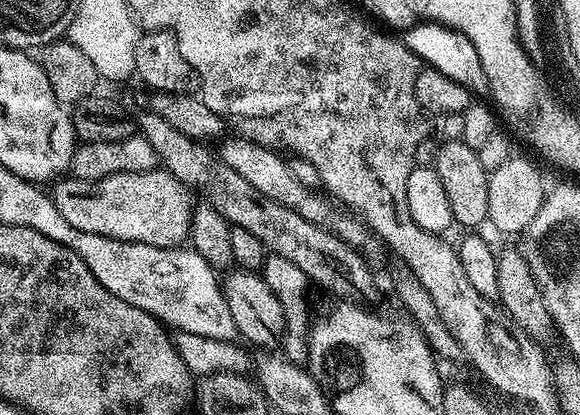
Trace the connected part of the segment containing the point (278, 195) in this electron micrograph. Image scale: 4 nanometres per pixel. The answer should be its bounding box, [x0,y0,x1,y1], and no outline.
[222,139,332,225]

